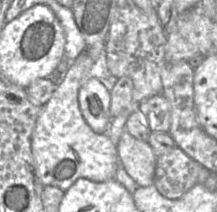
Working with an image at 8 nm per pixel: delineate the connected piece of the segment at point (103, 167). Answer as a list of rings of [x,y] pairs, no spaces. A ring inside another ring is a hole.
[[[86,48],[63,73],[52,96],[41,108],[31,135],[31,152],[35,174],[43,186],[54,186],[66,191],[80,178],[93,182],[114,180],[119,167],[116,146],[108,136],[92,130],[83,118],[78,103],[79,89],[92,78],[94,63],[95,59],[87,53]]]

